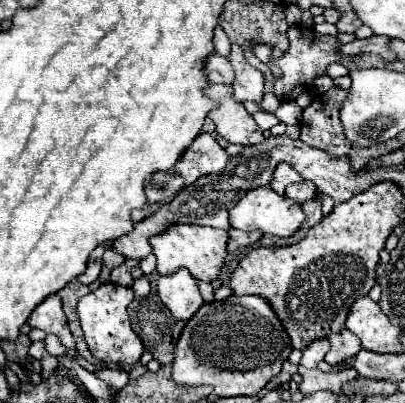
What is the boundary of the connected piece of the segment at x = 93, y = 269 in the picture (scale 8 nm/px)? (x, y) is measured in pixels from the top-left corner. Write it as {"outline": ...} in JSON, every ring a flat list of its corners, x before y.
{"outline":[[97,247,95,251,93,251,93,255,89,255,89,265,87,265,87,271,85,273,81,273,77,279,83,283,83,285,89,285,89,283,93,283,97,277,99,277,99,273,101,273,101,257,103,257,103,253,105,253,105,249,107,247]]}

